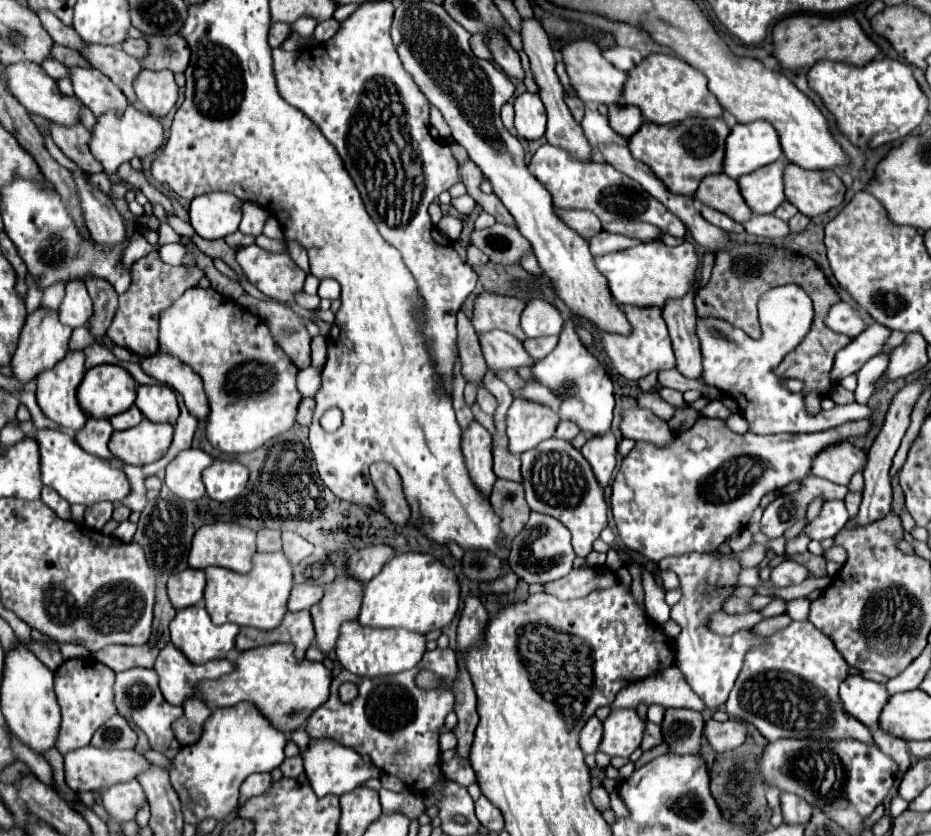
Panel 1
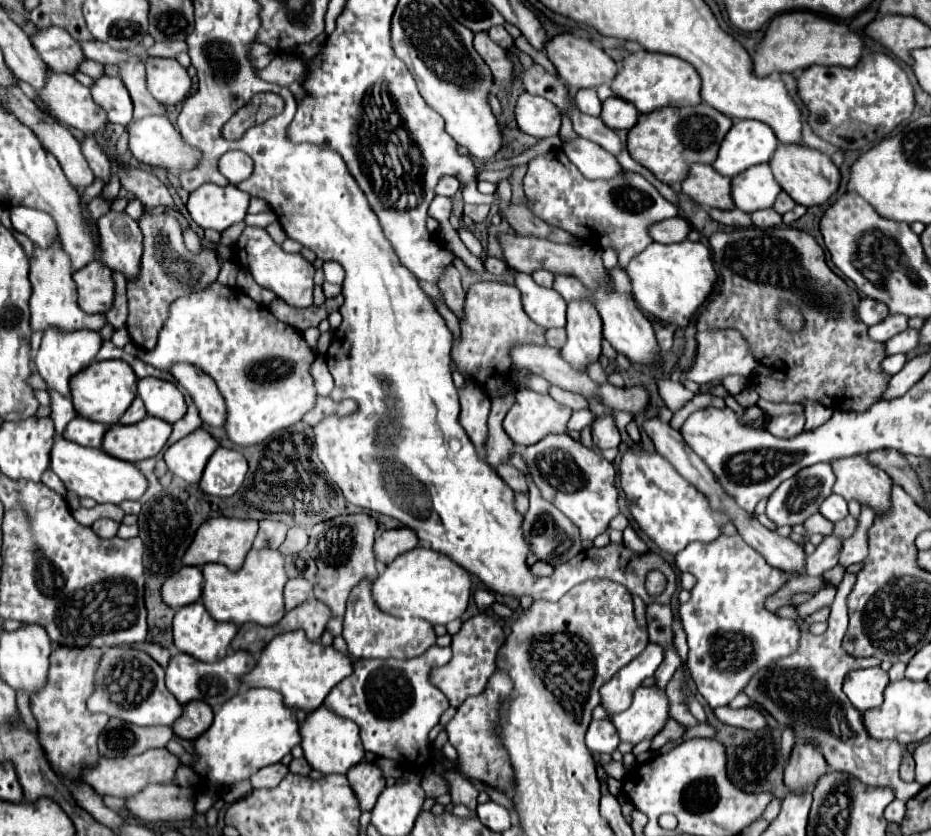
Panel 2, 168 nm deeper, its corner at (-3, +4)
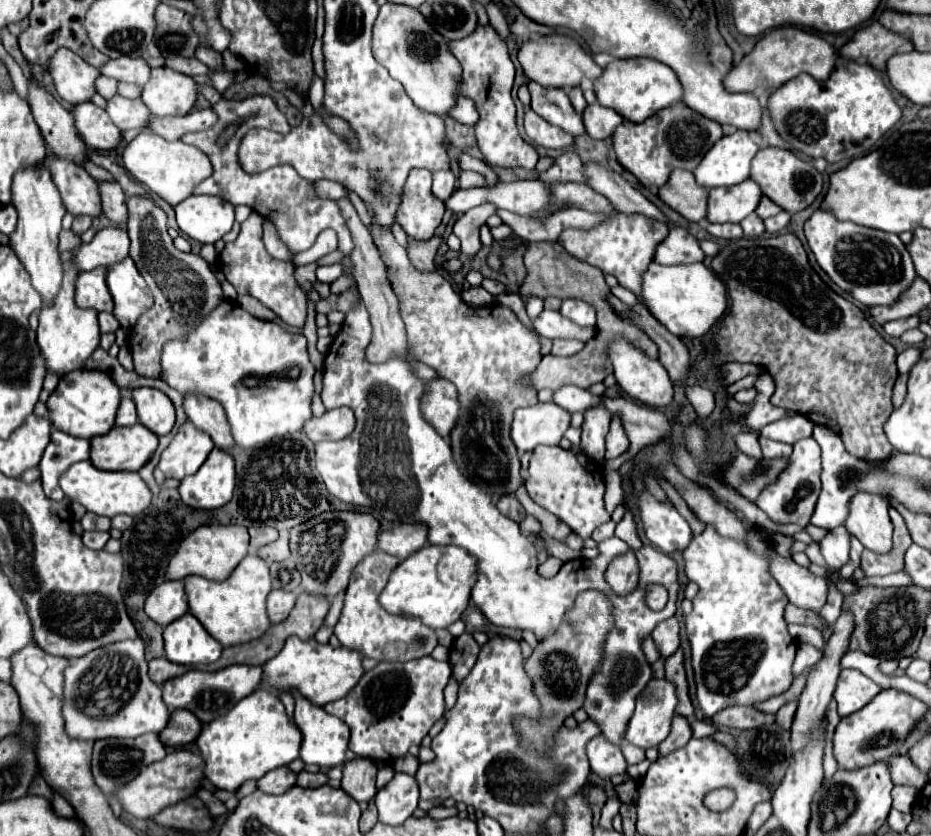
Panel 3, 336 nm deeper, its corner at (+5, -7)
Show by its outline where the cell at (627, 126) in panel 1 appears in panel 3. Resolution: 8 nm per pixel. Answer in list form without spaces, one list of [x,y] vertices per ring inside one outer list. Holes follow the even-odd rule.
[[[591,104],[589,108],[585,108],[583,112],[583,124],[585,130],[591,138],[603,140],[603,138],[611,138],[615,128],[623,122],[623,118],[619,114],[615,114],[615,110],[605,108],[601,104]]]

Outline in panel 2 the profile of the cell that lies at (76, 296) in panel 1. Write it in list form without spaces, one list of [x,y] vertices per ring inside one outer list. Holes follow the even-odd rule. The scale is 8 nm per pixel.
[[[91,261],[83,269],[73,273],[77,291],[79,291],[79,307],[85,313],[105,313],[113,305],[115,297],[115,281],[113,271],[101,261]]]

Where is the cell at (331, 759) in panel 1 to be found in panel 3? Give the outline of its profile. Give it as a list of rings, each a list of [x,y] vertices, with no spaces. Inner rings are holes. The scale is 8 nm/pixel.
[[[295,692],[295,718],[293,720],[303,734],[299,758],[305,764],[317,764],[319,768],[335,768],[335,766],[343,766],[347,762],[345,752],[347,752],[347,744],[349,744],[349,728],[343,720],[327,714],[319,706],[313,706],[311,702],[307,702],[297,692]]]

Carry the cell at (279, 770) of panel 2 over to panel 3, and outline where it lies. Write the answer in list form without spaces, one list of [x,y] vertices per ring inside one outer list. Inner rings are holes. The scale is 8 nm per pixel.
[[[287,766],[283,768],[275,768],[271,772],[267,772],[267,776],[257,780],[257,788],[263,790],[265,794],[283,794],[287,788],[291,788],[295,784],[295,772],[291,772]]]

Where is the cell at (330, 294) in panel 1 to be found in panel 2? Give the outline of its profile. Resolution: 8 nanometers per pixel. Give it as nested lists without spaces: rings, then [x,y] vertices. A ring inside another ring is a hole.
[[[325,261],[323,271],[325,271],[325,281],[331,281],[331,283],[341,283],[345,277],[343,267],[337,261]]]

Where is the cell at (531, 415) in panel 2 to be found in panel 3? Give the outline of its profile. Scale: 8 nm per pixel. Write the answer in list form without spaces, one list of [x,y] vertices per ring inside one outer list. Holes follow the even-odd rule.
[[[553,402],[519,408],[513,414],[511,440],[519,454],[531,452],[539,444],[559,444],[569,428],[569,412]]]

